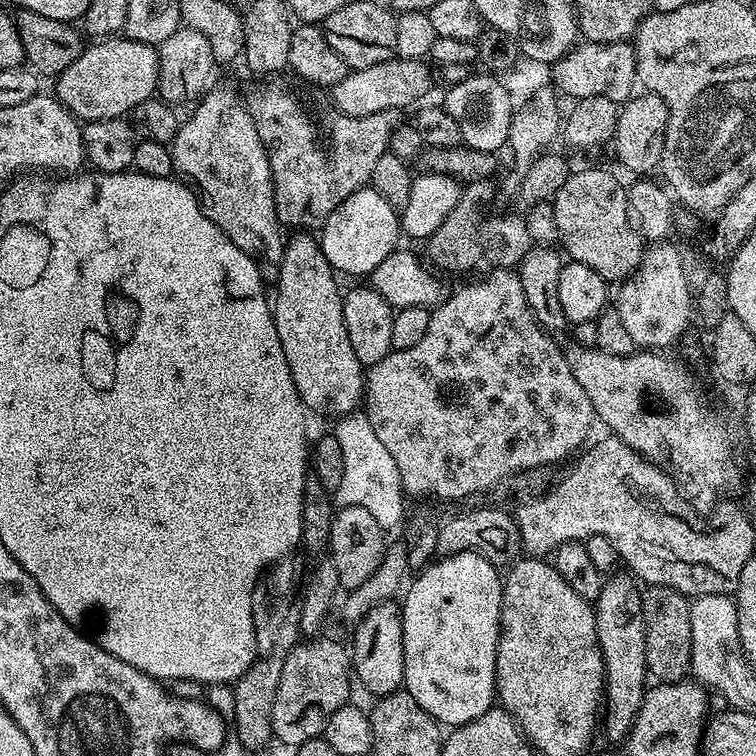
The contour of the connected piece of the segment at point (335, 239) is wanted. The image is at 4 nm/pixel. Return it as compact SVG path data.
M371 186L358 189L350 198L346 198L334 211L324 219L324 223L318 232L320 249L322 254L330 262L330 266L340 274L349 272L352 276L367 277L391 252L397 251L396 239L401 239L402 229L398 219L398 212L390 206Z

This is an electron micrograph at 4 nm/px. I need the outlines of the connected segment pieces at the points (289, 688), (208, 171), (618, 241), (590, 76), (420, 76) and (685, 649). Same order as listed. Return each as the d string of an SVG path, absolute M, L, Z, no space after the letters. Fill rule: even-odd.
M312 638L305 642L297 642L286 654L286 663L282 666L282 682L278 682L278 694L274 698L274 710L272 711L272 735L277 741L284 744L299 746L316 737L323 737L324 727L334 714L346 703L349 703L354 688L354 669L352 658L347 647L344 648L336 640L322 640L323 638Z
M213 87L204 93L202 99L195 105L196 113L189 120L185 119L180 126L180 133L172 141L172 166L175 175L187 184L200 201L200 209L242 250L262 267L260 279L265 285L272 286L280 279L279 262L284 256L285 237L280 237L282 225L276 213L276 191L272 181L272 171L268 161L268 152L264 149L256 121L248 113L248 105L232 88Z
M588 168L585 172L576 170L571 173L550 203L554 210L556 235L559 243L562 242L568 247L569 261L590 266L590 270L594 270L602 279L609 282L623 282L635 272L646 248L645 245L640 245L642 237L628 219L628 194L623 183L620 185L610 173L603 172L600 168Z
M577 43L571 52L567 52L562 59L551 65L551 83L561 93L572 96L576 100L591 96L605 96L617 102L624 102L633 95L637 87L636 79L636 49L631 43L622 44L589 44Z
M393 58L385 64L349 71L342 82L332 85L331 103L337 112L347 116L369 116L379 112L404 110L407 104L415 105L423 101L423 96L432 88L432 72L426 65L424 60Z
M660 584L641 591L644 633L646 634L646 664L649 673L661 684L676 684L689 675L692 667L690 638L690 600L683 592L663 588Z

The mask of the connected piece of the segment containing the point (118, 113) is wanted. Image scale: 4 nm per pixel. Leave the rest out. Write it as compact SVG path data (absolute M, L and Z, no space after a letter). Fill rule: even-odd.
M125 36L104 38L93 44L96 45L89 45L54 82L55 97L77 119L84 122L121 119L157 93L160 56L155 45Z

